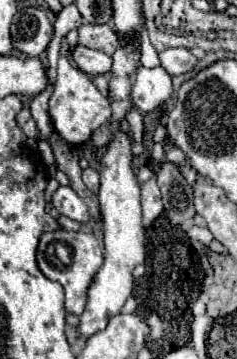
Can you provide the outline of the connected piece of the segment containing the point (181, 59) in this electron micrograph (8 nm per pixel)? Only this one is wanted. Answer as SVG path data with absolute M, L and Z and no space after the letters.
M179 47L179 49L165 49L159 53L159 59L161 59L161 65L167 69L169 75L181 75L181 73L189 73L195 69L197 65L197 57Z

